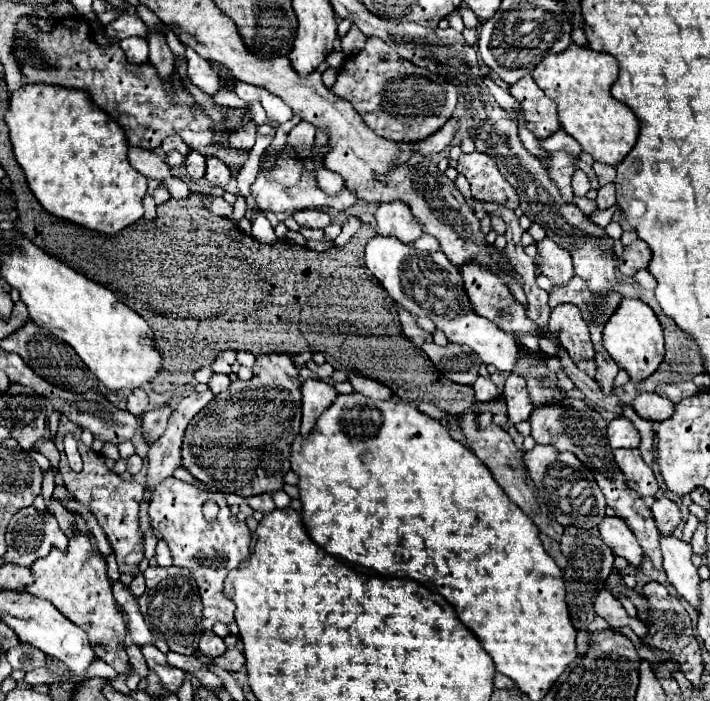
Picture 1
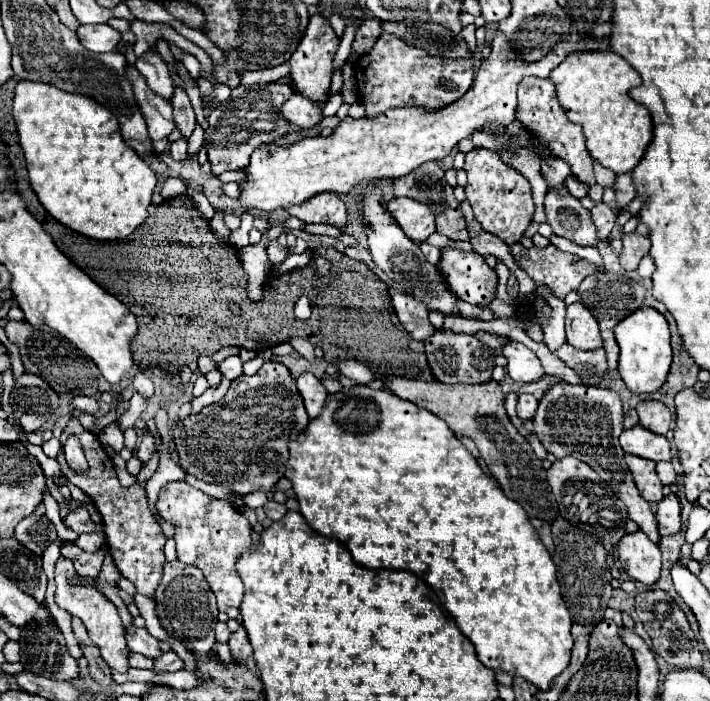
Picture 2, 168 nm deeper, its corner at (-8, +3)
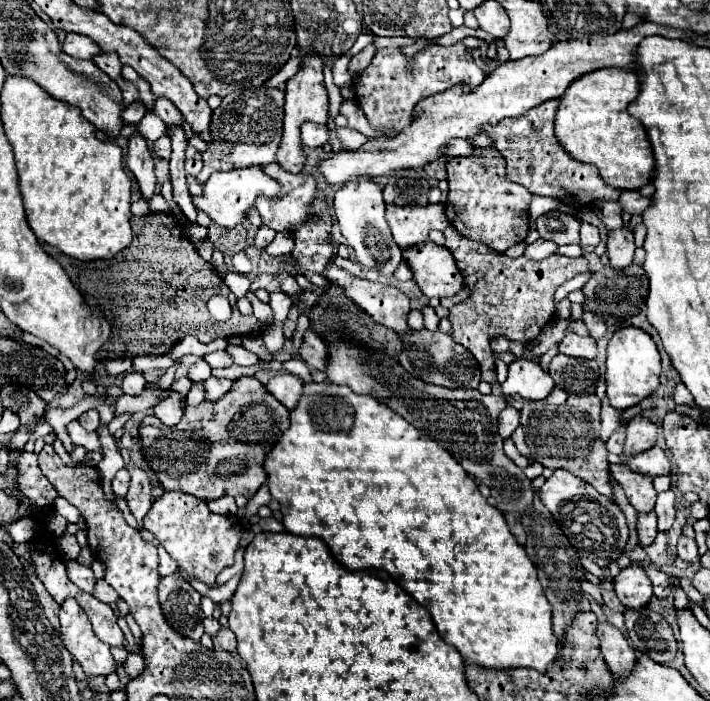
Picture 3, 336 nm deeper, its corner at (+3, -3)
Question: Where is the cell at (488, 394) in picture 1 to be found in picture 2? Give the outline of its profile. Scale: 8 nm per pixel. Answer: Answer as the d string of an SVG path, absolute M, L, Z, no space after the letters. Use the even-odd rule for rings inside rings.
M508 392L508 394L504 396L504 408L506 408L506 414L508 414L510 422L512 422L516 428L520 428L522 422L516 418L516 412L514 412L514 408L516 408L516 400L518 400L518 394L516 394L516 392Z

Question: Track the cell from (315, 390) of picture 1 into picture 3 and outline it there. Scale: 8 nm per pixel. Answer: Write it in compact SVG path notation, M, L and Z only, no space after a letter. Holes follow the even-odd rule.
M277 374L265 384L265 390L273 394L287 410L293 410L297 400L301 398L303 382L293 374Z

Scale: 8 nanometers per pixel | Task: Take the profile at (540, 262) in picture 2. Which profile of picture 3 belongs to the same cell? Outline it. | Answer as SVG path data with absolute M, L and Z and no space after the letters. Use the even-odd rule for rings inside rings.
M453 226L445 228L443 234L445 246L453 254L461 274L465 274L465 286L469 288L469 298L449 310L451 336L457 344L465 346L475 356L481 368L481 378L489 384L495 384L497 372L491 340L503 336L507 340L517 340L523 344L533 342L553 320L555 290L573 276L587 272L589 262L585 256L567 258L561 254L553 254L541 262L529 260L525 256L509 258L505 254L489 250L479 242L463 238Z

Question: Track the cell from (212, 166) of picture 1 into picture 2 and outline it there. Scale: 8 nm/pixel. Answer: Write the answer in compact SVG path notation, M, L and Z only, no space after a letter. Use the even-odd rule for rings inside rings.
M272 82L272 84L254 84L244 86L240 84L232 90L228 102L218 104L208 116L208 130L204 132L204 148L208 150L208 158L212 164L212 174L220 176L226 170L238 170L248 166L250 154L260 144L270 144L278 136L290 132L290 124L280 114L282 102L292 96L292 88L288 84Z

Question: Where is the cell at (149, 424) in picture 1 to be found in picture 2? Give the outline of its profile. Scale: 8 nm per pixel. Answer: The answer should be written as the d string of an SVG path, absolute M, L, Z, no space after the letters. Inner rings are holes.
M146 428L144 430L144 436L142 436L142 442L140 442L140 448L136 450L136 456L142 462L148 462L148 458L152 456L152 452L154 452L154 434Z

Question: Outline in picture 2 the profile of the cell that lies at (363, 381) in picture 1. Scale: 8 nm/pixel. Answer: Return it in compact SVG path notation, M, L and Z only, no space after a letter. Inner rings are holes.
M346 360L346 362L338 362L338 366L340 366L340 374L344 374L350 380L354 380L356 384L370 384L374 380L374 374L362 362Z

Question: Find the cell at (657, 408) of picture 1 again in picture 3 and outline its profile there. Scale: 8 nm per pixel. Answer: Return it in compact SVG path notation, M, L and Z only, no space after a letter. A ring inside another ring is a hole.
M643 416L633 418L627 424L627 440L625 440L625 448L623 448L623 462L639 452L645 452L649 448L655 446L657 440L657 426L653 422L649 422Z

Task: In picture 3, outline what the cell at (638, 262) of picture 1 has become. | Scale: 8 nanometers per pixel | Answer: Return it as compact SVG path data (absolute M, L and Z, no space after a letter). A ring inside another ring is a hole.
M627 226L609 232L607 256L613 268L627 268L633 262L633 252L635 252L633 232Z

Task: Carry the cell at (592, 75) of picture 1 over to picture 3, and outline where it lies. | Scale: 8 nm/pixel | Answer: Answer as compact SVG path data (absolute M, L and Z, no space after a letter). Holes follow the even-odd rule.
M623 68L595 70L575 80L567 88L565 96L559 100L561 104L557 108L557 118L555 118L555 136L557 140L561 140L561 146L575 160L597 166L601 178L609 186L617 186L621 190L641 190L655 178L655 158L653 158L653 148L647 138L647 132L641 126L641 122L629 116L627 112L627 106L635 100L637 94L639 94L639 76L633 74L631 70L623 70Z

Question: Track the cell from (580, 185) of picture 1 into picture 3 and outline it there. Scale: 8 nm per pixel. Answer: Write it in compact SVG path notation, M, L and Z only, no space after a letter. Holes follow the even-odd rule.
M547 100L533 110L517 118L505 118L497 126L485 126L485 134L493 142L493 148L505 158L505 170L509 182L525 186L531 194L551 196L563 202L575 202L577 206L589 206L599 200L619 200L621 190L601 180L599 172L591 164L573 160L553 134L553 122L557 112L557 100Z

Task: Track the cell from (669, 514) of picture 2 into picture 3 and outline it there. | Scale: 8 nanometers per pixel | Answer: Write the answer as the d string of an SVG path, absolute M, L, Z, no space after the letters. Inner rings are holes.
M655 512L647 514L637 514L637 534L639 534L639 546L649 546L653 544L657 536L657 516Z

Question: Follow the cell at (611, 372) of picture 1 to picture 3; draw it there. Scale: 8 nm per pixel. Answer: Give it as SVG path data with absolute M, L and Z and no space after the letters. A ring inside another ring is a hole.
M583 310L583 322L595 340L599 340L603 334L607 334L605 322L601 322L601 318L597 318L597 314L593 314L591 310Z

